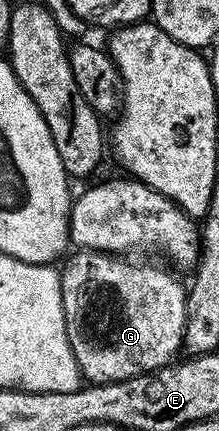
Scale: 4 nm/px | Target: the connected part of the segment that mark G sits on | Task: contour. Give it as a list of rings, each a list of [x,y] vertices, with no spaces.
[[[77,251],[74,252],[74,257],[70,256],[68,260],[64,262],[65,269],[62,268],[60,270],[61,274],[61,302],[63,303],[63,315],[65,316],[65,326],[67,327],[67,339],[71,343],[71,351],[75,355],[75,359],[79,363],[79,367],[81,368],[82,378],[86,382],[92,383],[94,385],[102,385],[103,383],[111,383],[112,381],[122,381],[123,379],[131,379],[135,375],[143,375],[144,373],[154,373],[156,369],[162,369],[163,366],[170,364],[182,352],[183,346],[181,344],[181,340],[183,339],[183,331],[185,330],[185,295],[187,292],[186,286],[183,284],[181,286],[181,281],[176,277],[178,274],[174,272],[172,268],[164,269],[161,265],[144,265],[141,261],[129,261],[133,259],[126,259],[121,255],[114,255],[112,253],[94,253],[92,251]]]

